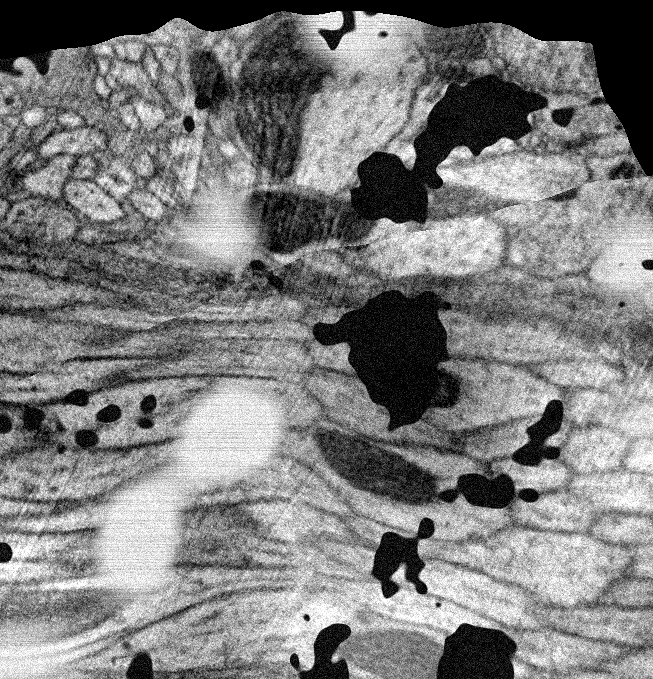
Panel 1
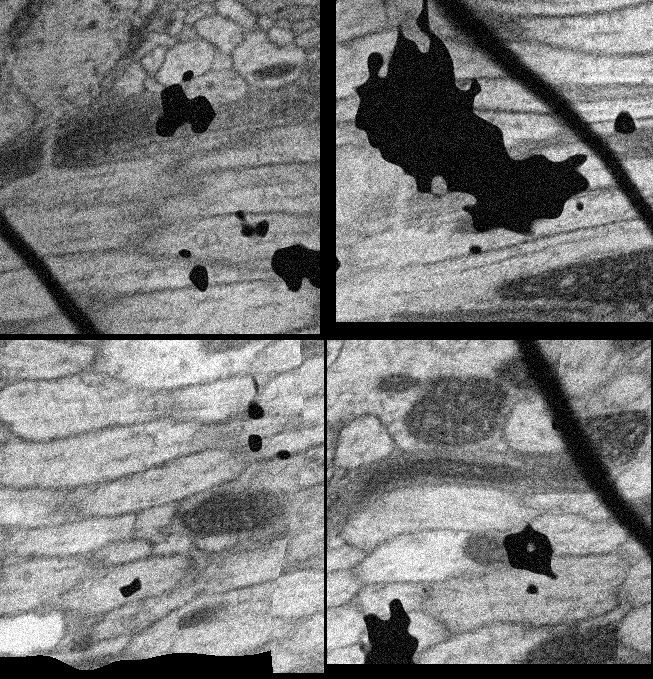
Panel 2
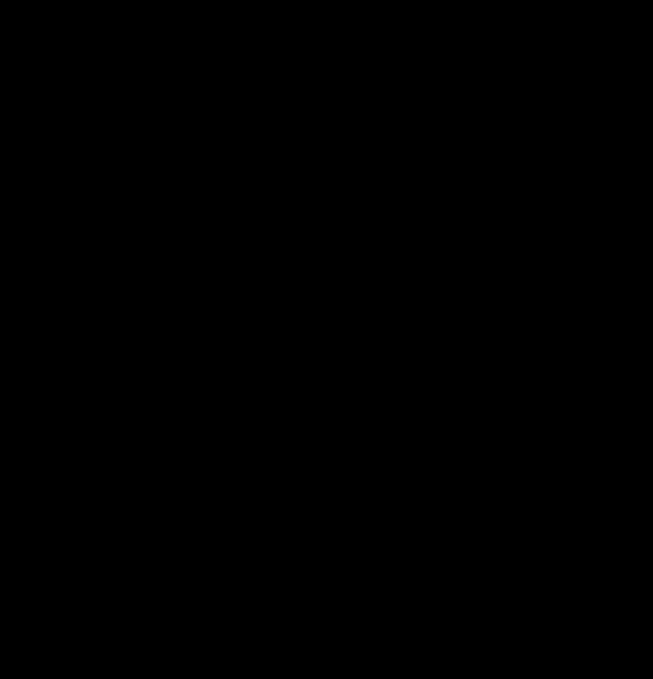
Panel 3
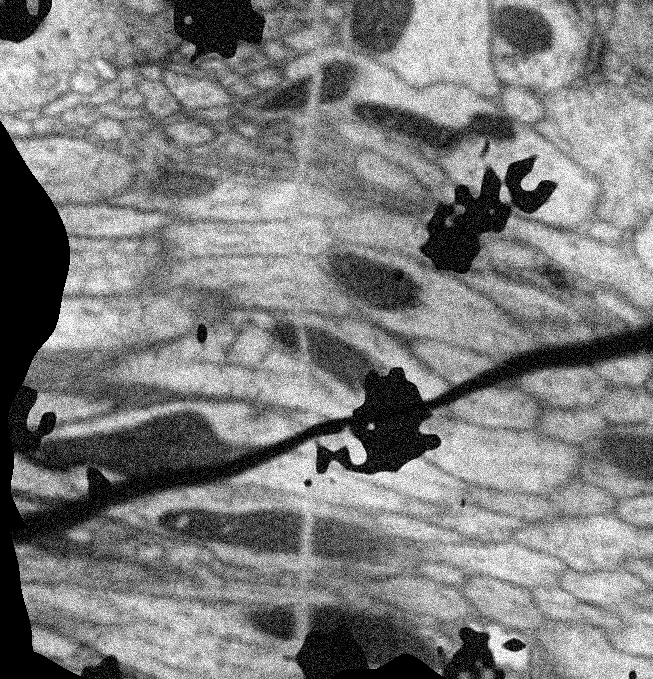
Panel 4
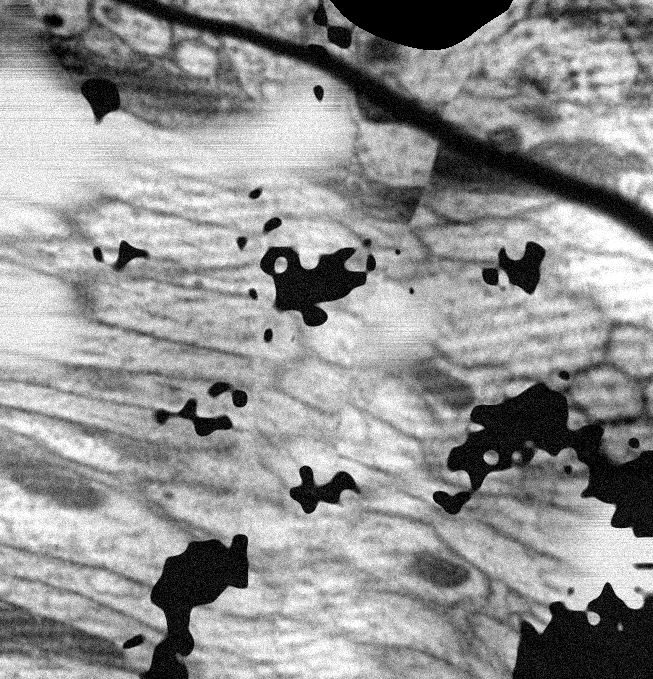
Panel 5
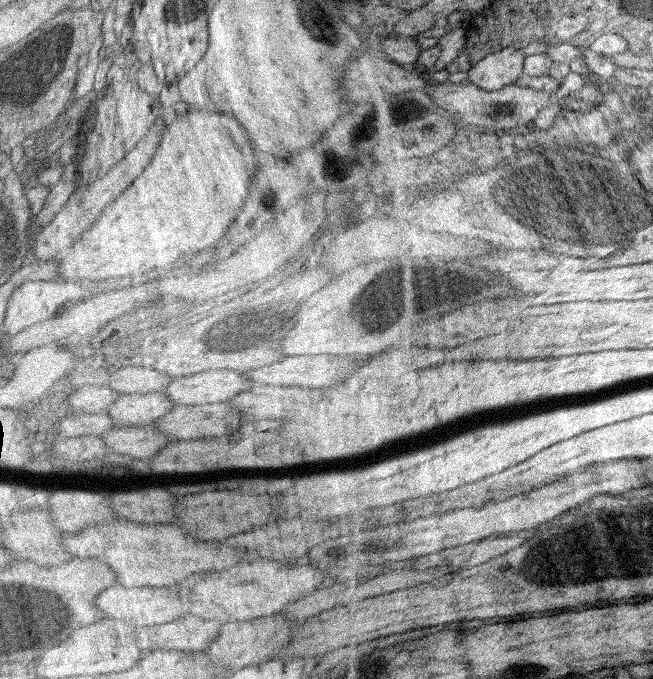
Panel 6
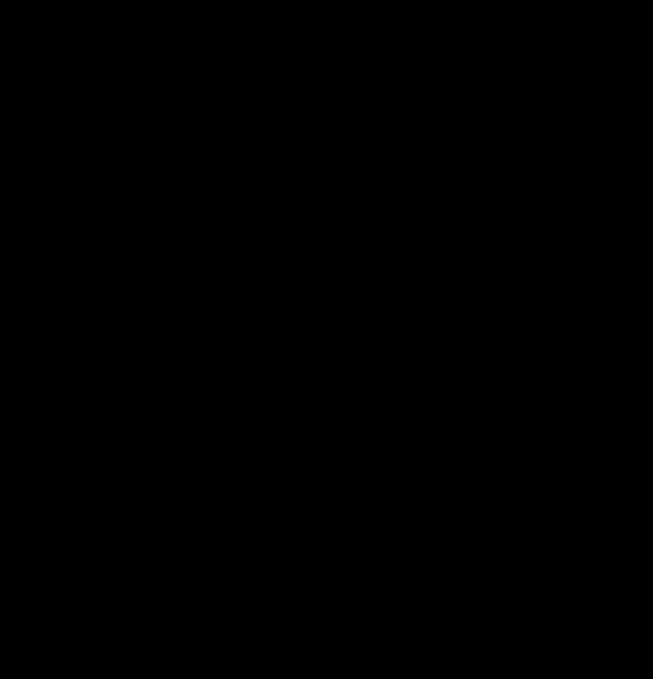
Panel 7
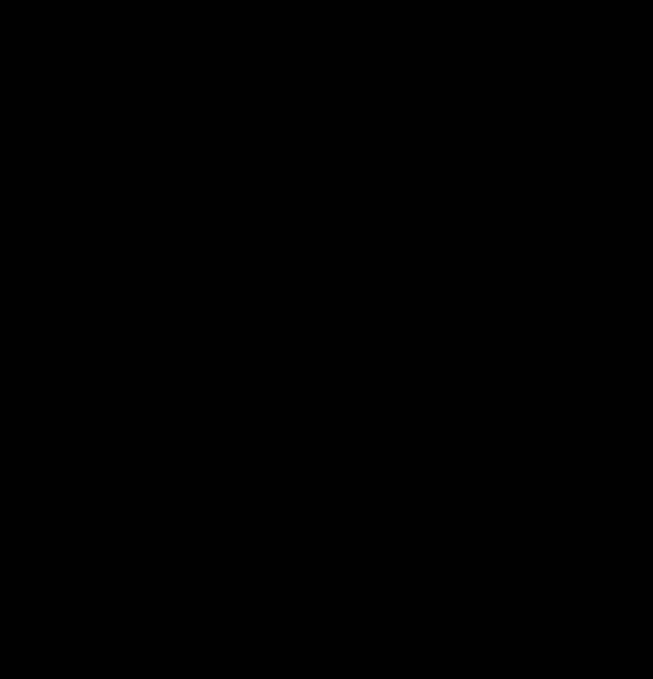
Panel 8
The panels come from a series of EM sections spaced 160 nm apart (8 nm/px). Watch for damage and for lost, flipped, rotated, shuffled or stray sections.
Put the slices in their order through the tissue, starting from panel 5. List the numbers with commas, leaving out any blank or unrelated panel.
5, 2, 1, 4, 6

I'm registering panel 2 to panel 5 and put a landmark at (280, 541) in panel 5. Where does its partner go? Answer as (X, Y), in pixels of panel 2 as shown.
(359, 146)

